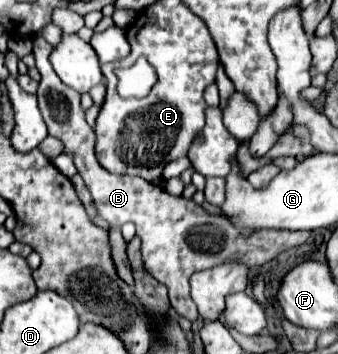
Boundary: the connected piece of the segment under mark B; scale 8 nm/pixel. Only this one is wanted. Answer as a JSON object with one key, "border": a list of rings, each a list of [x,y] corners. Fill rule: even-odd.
{"border":[[[37,36],[33,40],[33,54],[37,60],[37,70],[41,74],[41,82],[37,88],[39,108],[43,114],[43,120],[49,128],[49,134],[59,138],[63,144],[63,154],[73,156],[73,164],[81,178],[85,180],[95,208],[103,220],[107,220],[111,226],[121,226],[125,222],[133,222],[137,226],[137,236],[141,238],[141,252],[145,260],[147,272],[161,284],[169,288],[169,300],[171,306],[191,322],[197,320],[197,306],[189,296],[189,278],[193,272],[207,270],[225,262],[241,262],[249,268],[263,266],[269,260],[273,260],[277,254],[289,248],[297,248],[311,232],[293,232],[293,230],[259,230],[253,232],[249,238],[241,236],[231,222],[227,222],[223,216],[211,216],[207,214],[199,204],[193,200],[187,200],[183,196],[171,196],[161,186],[155,186],[143,178],[137,176],[121,176],[111,174],[103,170],[95,158],[95,132],[85,122],[85,114],[81,108],[79,94],[65,86],[59,76],[53,72],[49,64],[49,54],[53,46]]]}

